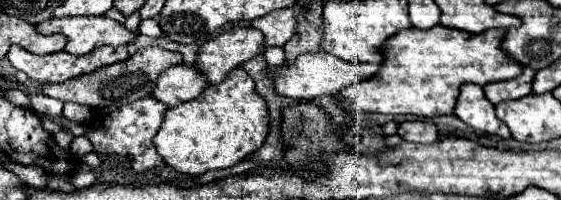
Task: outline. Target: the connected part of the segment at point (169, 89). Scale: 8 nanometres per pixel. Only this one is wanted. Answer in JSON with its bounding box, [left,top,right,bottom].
[151,65,207,107]

